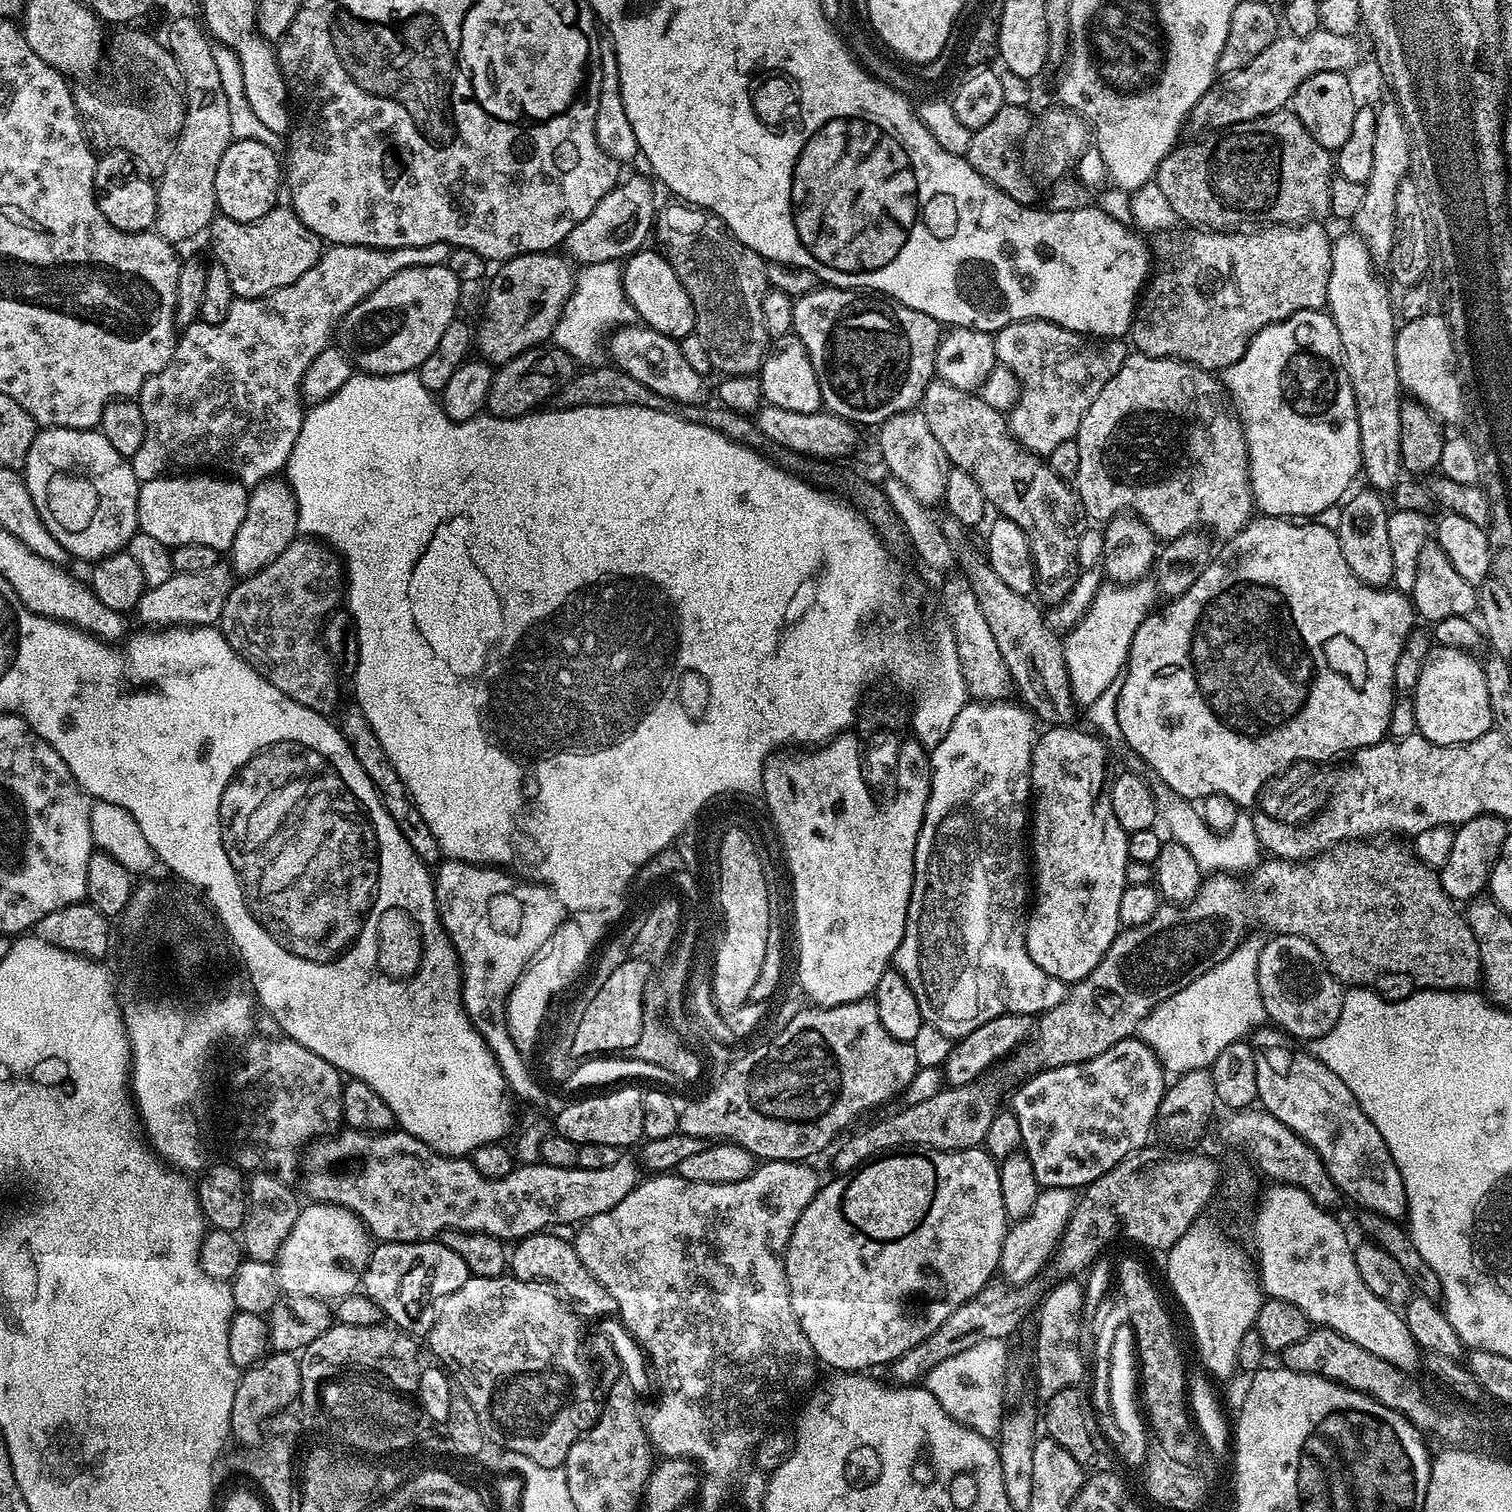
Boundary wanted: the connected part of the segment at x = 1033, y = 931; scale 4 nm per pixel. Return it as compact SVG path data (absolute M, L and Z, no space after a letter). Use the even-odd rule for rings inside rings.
M1118 818L1113 820L1035 820L1031 821L1030 827L1030 843L1031 855L1034 857L1035 875L1034 875L1034 903L1030 908L1030 915L1026 920L1024 937L1026 938L1026 950L1030 954L1030 958L1034 958L1034 962L1038 966L1042 966L1042 970L1046 970L1046 974L1050 974L1054 978L1064 981L1065 978L1074 978L1077 980L1085 980L1094 969L1102 962L1102 958L1110 946L1114 942L1114 938L1120 931L1122 925L1118 918L1118 906L1122 902L1122 894L1128 887L1128 879L1126 878L1126 866L1128 865L1128 837L1129 833L1122 830L1122 826L1118 826Z

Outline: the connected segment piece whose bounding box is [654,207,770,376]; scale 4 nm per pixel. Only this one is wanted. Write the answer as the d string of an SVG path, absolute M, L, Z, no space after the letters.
M664 207L659 209L654 225L654 240L661 244L659 247L662 249L662 255L670 262L674 274L678 274L686 294L692 296L696 315L695 335L700 336L705 344L713 369L717 373L720 371L724 376L750 376L759 373L770 347L770 337L762 318L762 298L770 287L764 269L766 263L764 257L731 235L725 234L719 227L700 228L697 232L672 228L671 216L670 209Z

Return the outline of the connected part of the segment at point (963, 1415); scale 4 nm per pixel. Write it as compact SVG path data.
M984 1339L974 1347L944 1360L924 1379L924 1386L938 1399L946 1414L991 1440L999 1435L1005 1419L1003 1394L1006 1393L1010 1370L1006 1347L1007 1343L1003 1340Z

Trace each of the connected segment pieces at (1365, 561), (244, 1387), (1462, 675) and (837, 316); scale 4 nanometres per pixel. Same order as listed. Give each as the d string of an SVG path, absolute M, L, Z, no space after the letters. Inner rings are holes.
M1364 486L1361 492L1355 492L1343 501L1339 509L1340 517L1334 523L1336 537L1342 546L1342 558L1346 558L1346 566L1350 566L1362 583L1372 588L1388 588L1394 576L1394 557L1390 550L1387 525L1390 508L1384 505L1385 497L1371 486Z
M272 1352L259 1364L247 1369L236 1384L234 1410L230 1410L231 1439L237 1440L240 1443L237 1445L245 1449L252 1450L252 1447L255 1449L266 1435L268 1421L292 1406L292 1403L297 1403L301 1386L300 1361L291 1352Z
M1430 648L1414 691L1415 731L1419 735L1435 744L1468 744L1474 738L1493 731L1494 721L1484 665L1476 658L1460 648Z
M818 286L810 294L794 300L792 332L806 346L820 383L823 407L853 425L879 426L885 420L911 412L924 399L924 392L936 376L936 351L942 325L930 314L922 314L891 298L877 298L856 290Z

